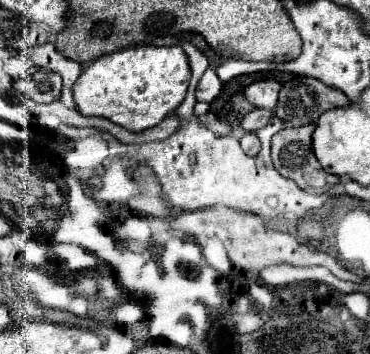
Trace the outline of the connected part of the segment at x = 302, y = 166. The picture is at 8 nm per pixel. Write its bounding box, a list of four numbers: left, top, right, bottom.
[271,124,339,194]

